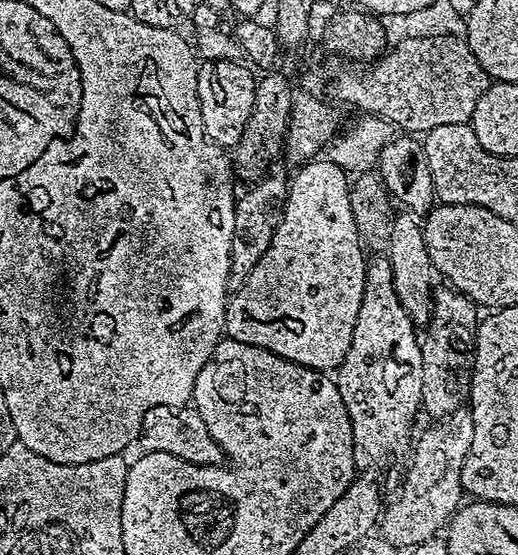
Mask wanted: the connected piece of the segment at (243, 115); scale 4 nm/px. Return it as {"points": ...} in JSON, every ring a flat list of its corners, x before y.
{"points":[[210,60,199,64,198,101,202,109,202,125,206,133,219,147,234,149,242,137,242,129,246,129,246,121,250,121,250,113,254,109,254,93,256,92,257,76,252,76,253,68,243,62,230,60]]}

